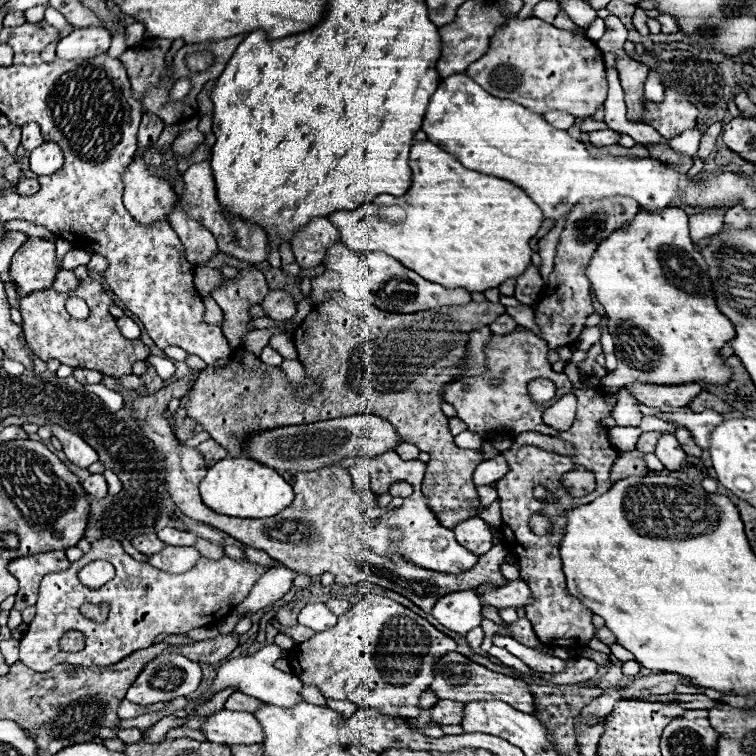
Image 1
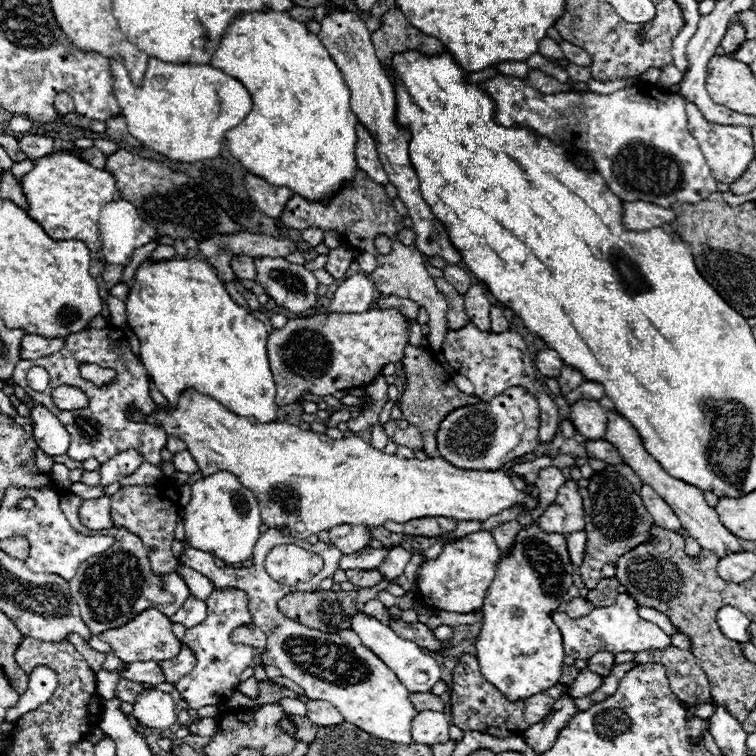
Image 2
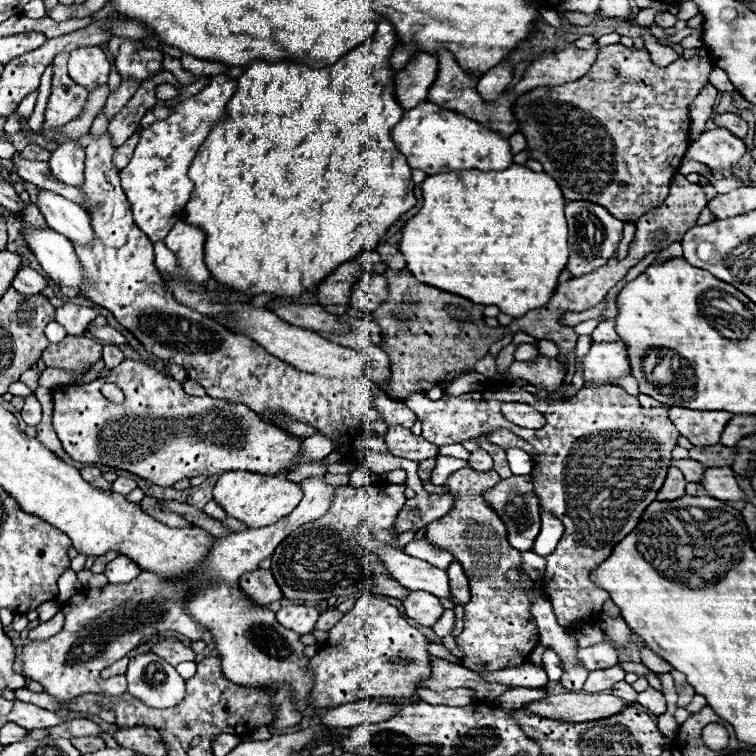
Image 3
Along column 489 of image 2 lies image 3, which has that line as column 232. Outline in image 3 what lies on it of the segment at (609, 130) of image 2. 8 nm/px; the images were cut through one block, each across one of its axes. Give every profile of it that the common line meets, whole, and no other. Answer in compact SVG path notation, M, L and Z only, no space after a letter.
M218 74L210 80L210 84L202 92L198 92L196 96L172 107L172 114L166 120L154 122L148 128L140 130L140 142L136 146L136 152L134 152L130 164L120 172L120 176L122 176L122 188L128 196L128 202L132 204L134 222L152 242L164 240L164 236L170 232L170 228L182 218L182 210L184 210L184 206L190 198L190 192L192 192L192 182L188 180L188 168L190 168L200 144L208 136L212 124L222 116L224 106L228 104L234 90L236 90L236 80L228 78L226 74Z

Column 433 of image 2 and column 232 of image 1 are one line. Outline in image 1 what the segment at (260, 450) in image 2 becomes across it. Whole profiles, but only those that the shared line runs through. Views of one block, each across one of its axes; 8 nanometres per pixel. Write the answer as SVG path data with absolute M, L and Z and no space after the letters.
M224 458L208 468L200 482L200 494L208 508L234 518L270 518L294 500L292 486L274 470L252 458Z

